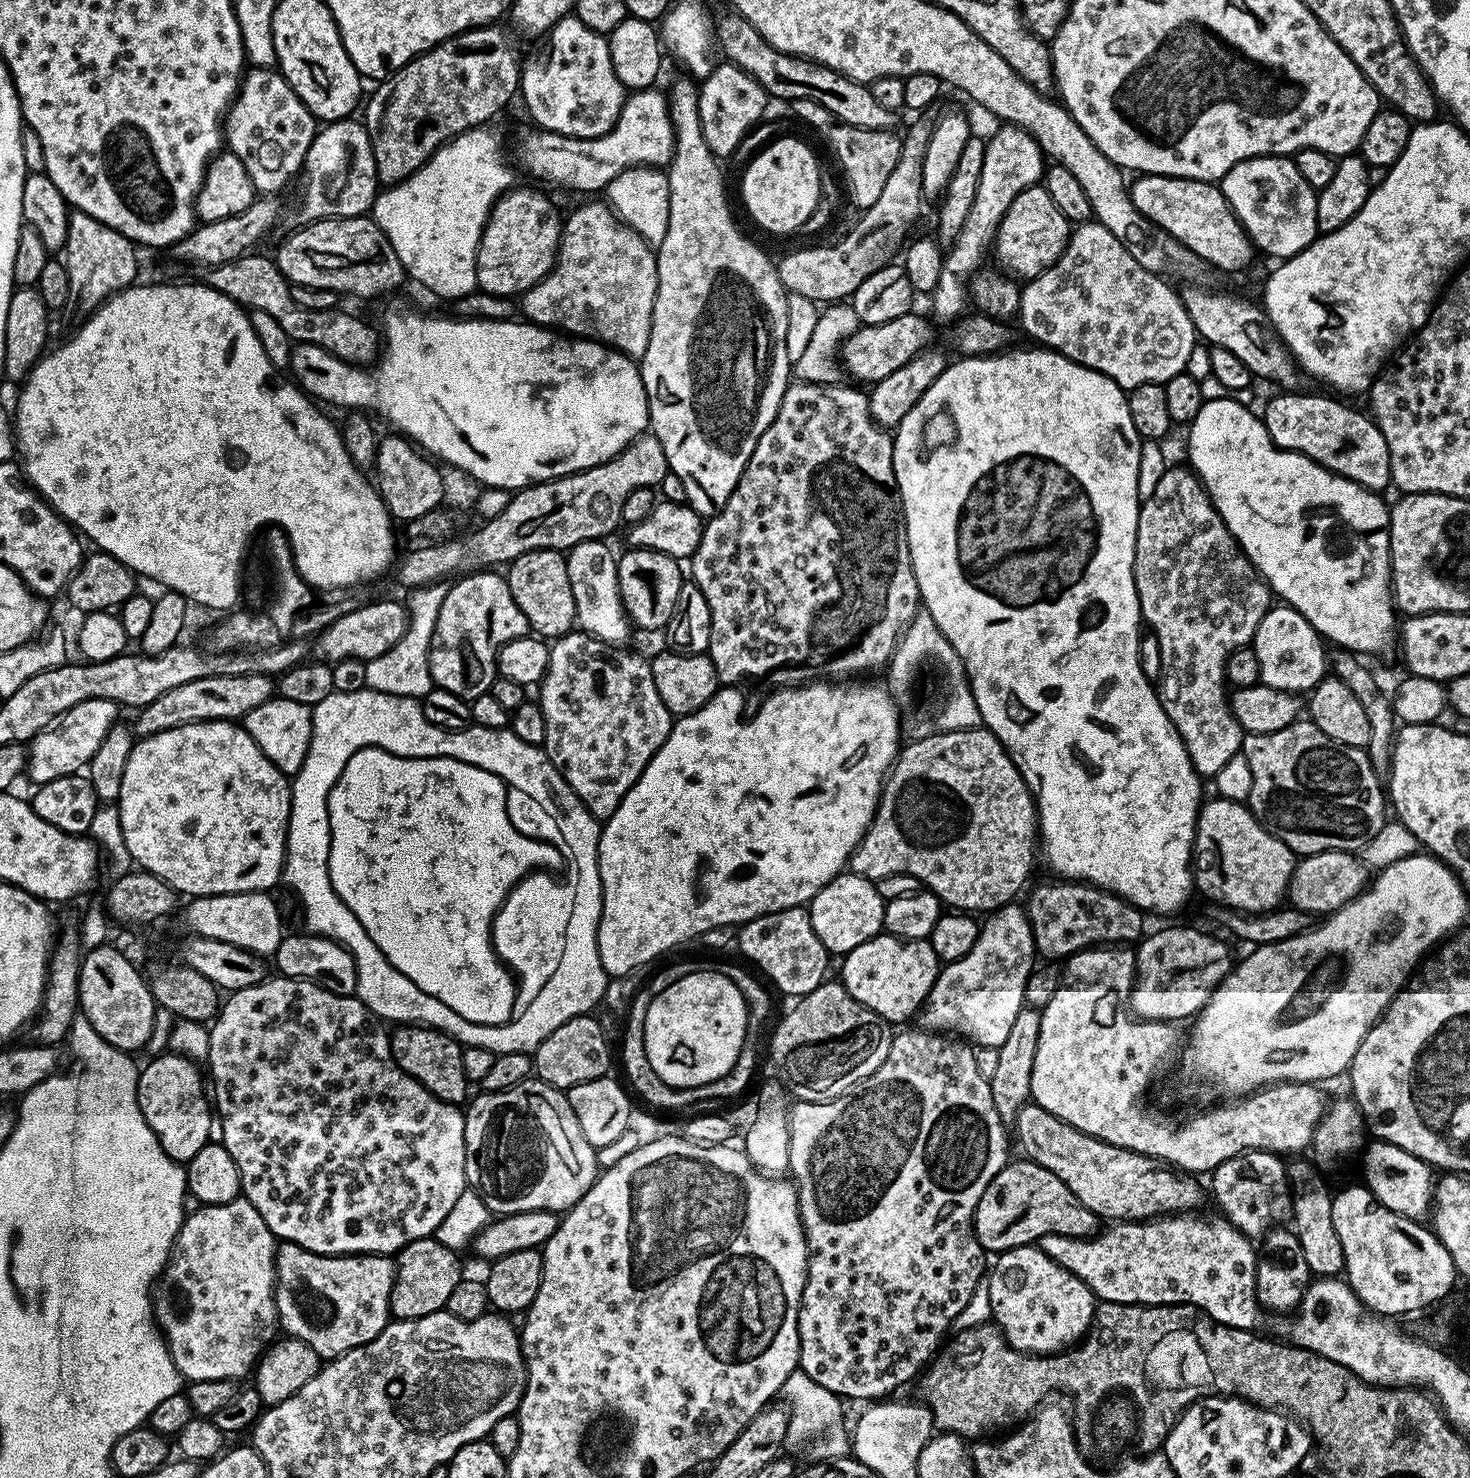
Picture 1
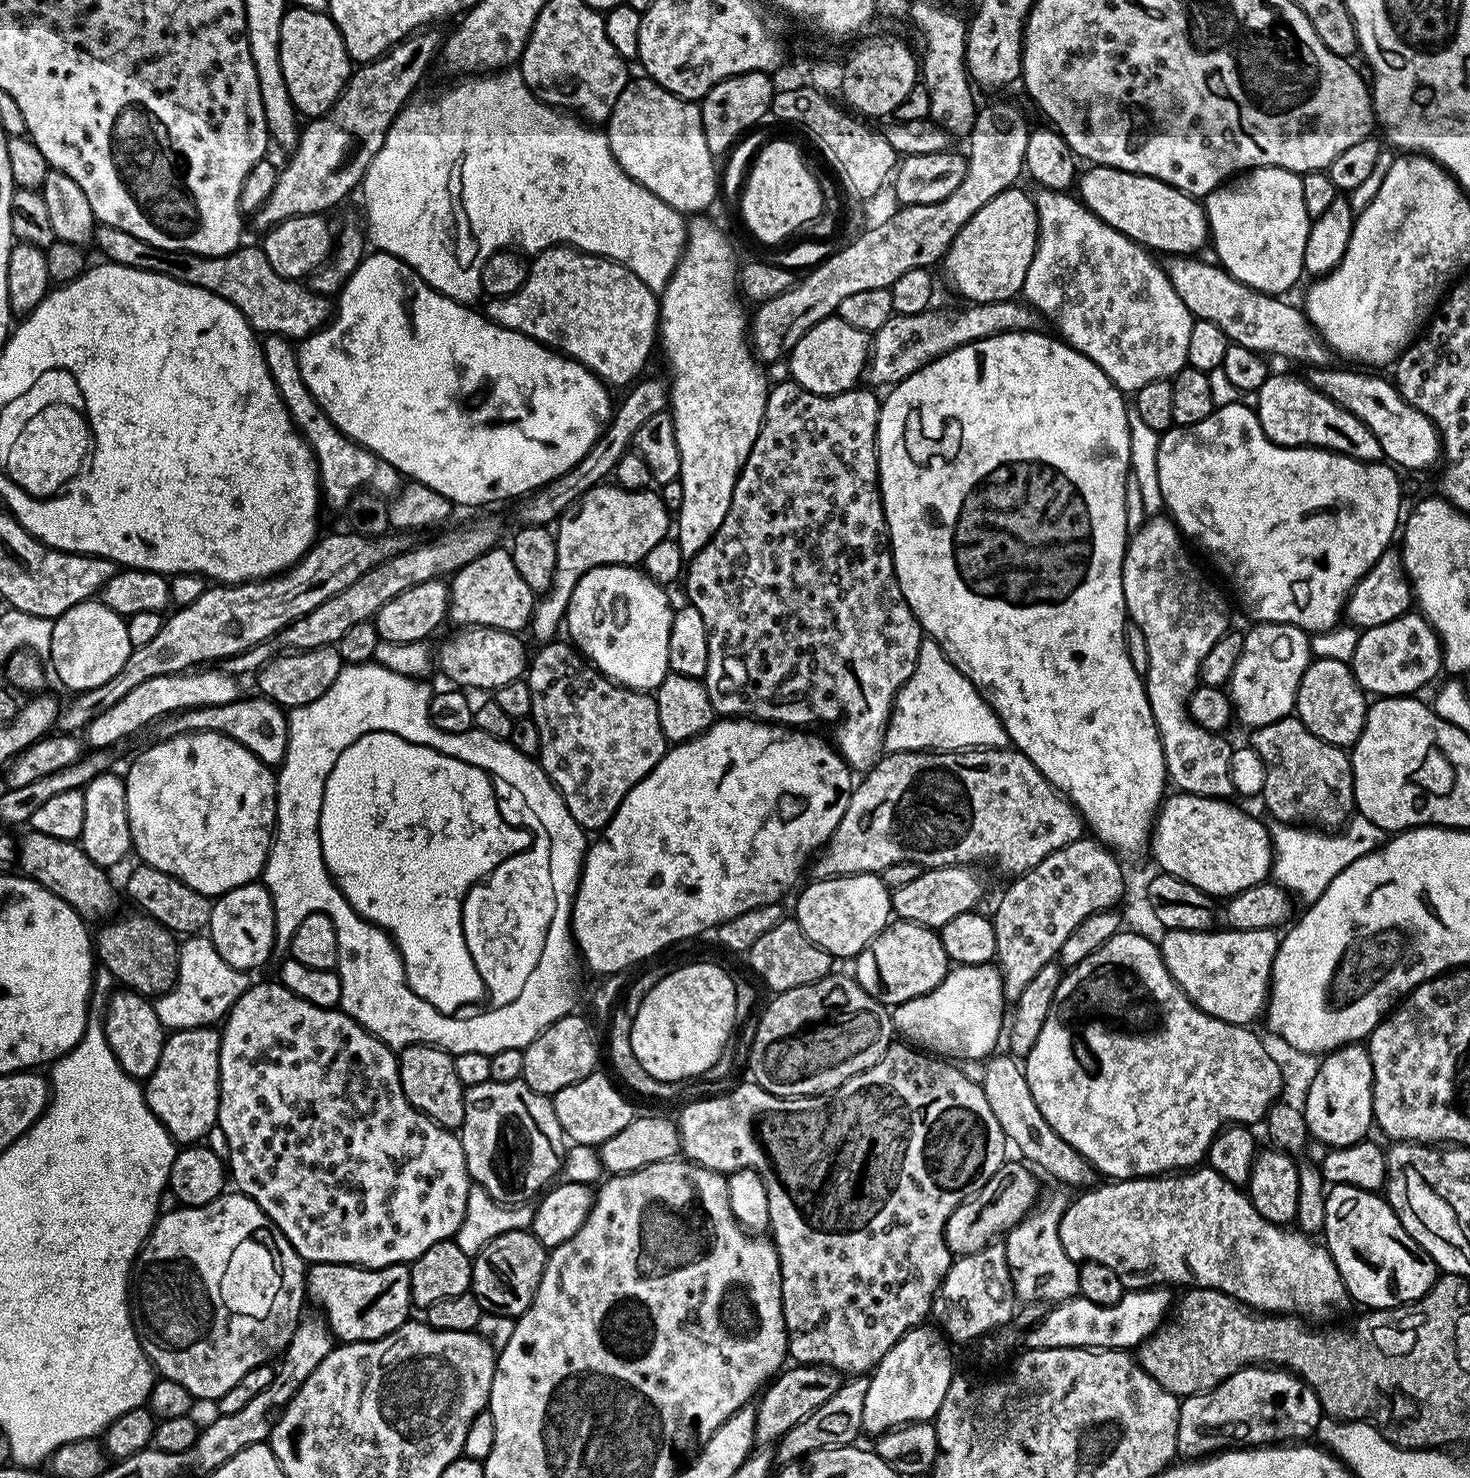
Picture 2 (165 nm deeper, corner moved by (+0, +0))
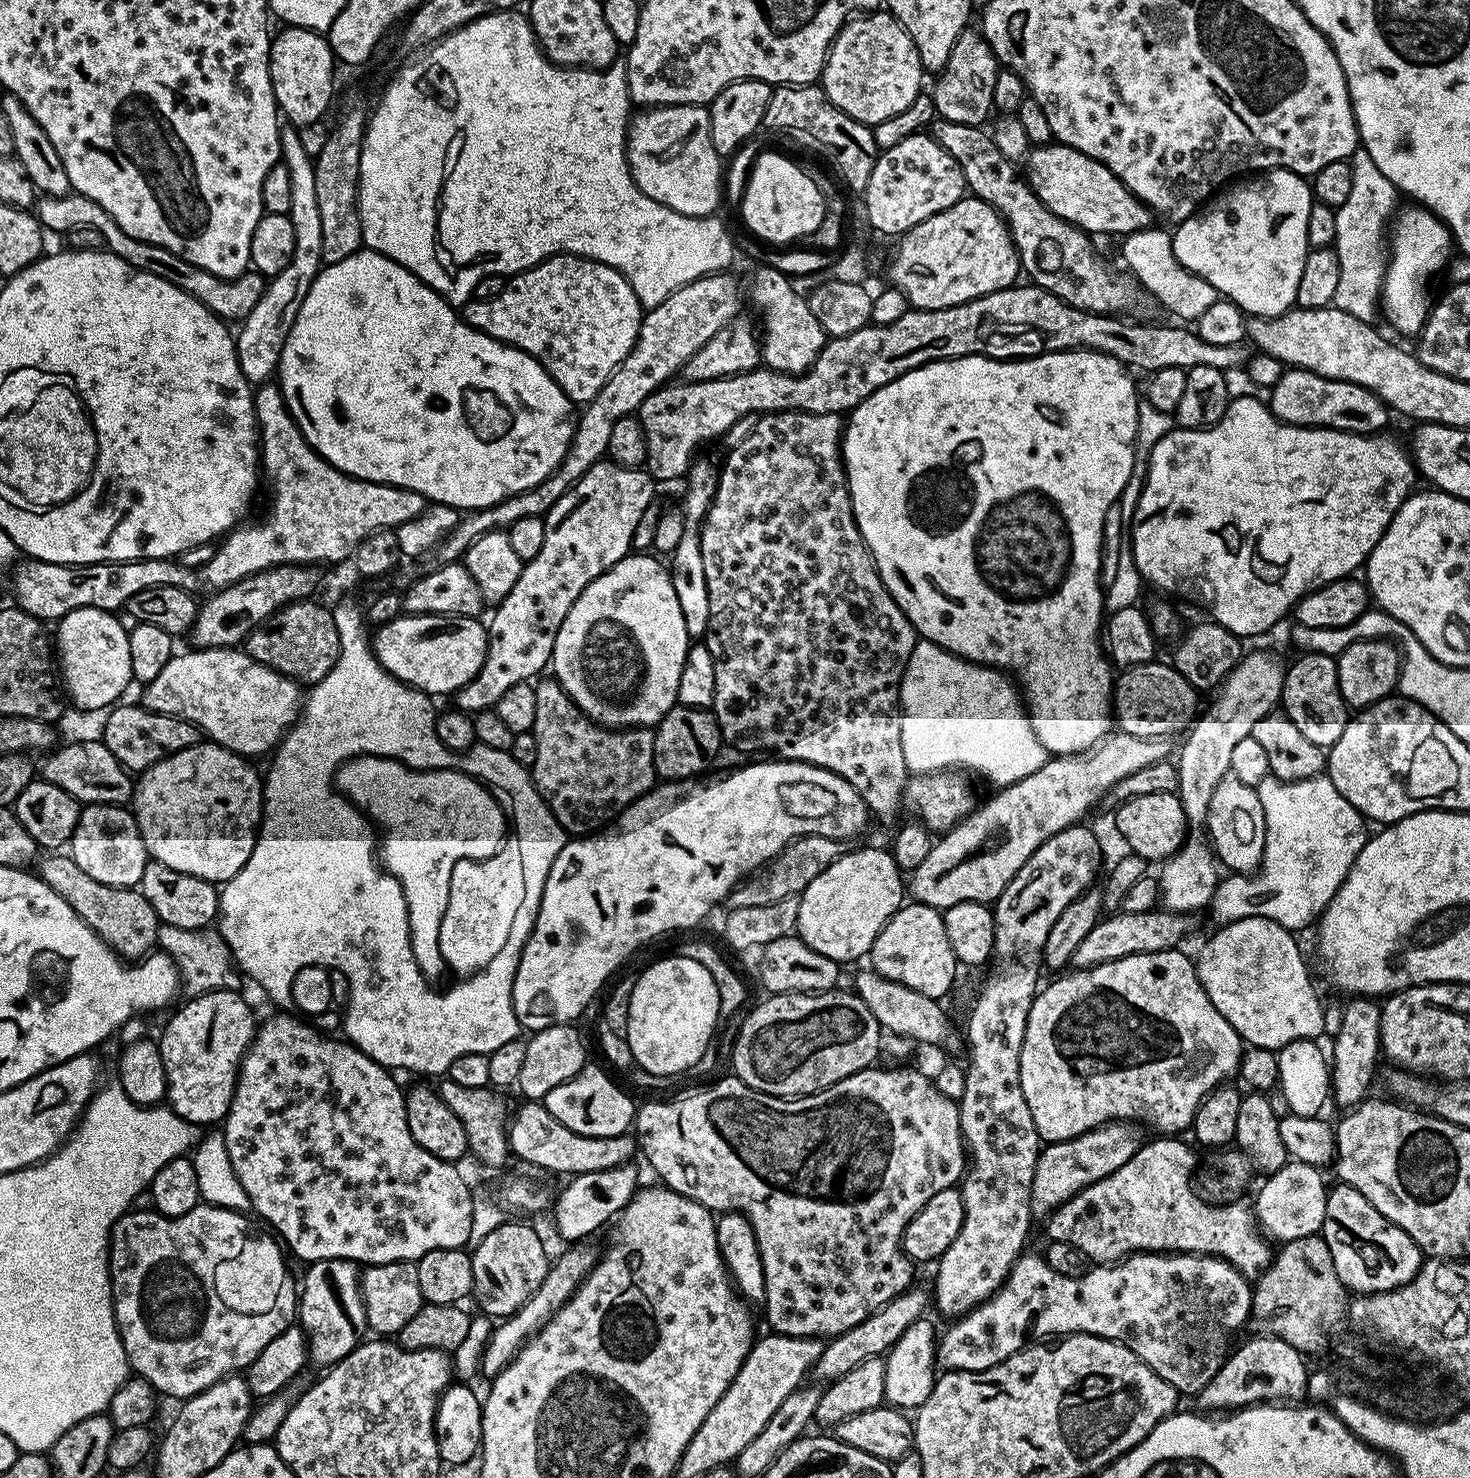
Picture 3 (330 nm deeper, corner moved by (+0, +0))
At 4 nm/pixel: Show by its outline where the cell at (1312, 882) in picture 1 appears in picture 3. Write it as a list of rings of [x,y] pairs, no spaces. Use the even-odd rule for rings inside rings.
[[[1120,910],[1101,918],[1079,943],[1071,963],[1077,969],[1091,968],[1094,964],[1103,964],[1106,960],[1117,960],[1134,954],[1154,954],[1171,952],[1181,947],[1180,943],[1196,928],[1195,915],[1186,912],[1153,910],[1130,914]]]

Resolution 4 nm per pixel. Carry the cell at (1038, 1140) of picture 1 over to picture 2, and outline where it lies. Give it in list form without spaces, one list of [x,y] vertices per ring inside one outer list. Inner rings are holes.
[[[1011,1054],[1000,1055],[987,1057],[982,1087],[986,1102],[990,1102],[990,1110],[994,1110],[994,1118],[998,1118],[998,1126],[1002,1126],[1005,1141],[1011,1147],[1013,1144],[1025,1156],[1021,1157],[1029,1165],[1049,1172],[1054,1179],[1061,1180],[1064,1184],[1073,1184],[1076,1190],[1091,1189],[1098,1180],[1098,1173],[1092,1163],[1078,1154],[1078,1150],[1074,1150],[1074,1146],[1070,1146],[1070,1142],[1066,1142],[1066,1138],[1059,1136],[1050,1122],[1042,1118],[1042,1110],[1038,1110],[1038,1102],[1034,1102],[1028,1089],[1021,1061]]]

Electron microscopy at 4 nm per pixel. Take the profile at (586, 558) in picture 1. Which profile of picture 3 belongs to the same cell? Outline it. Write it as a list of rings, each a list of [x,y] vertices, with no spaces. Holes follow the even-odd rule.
[[[629,554],[624,556],[612,568],[607,568],[602,575],[594,578],[594,582],[590,582],[586,586],[586,590],[582,590],[582,594],[578,594],[578,598],[574,602],[574,606],[570,606],[570,614],[566,614],[566,618],[562,622],[562,626],[558,630],[558,634],[554,638],[554,650],[550,661],[550,672],[556,681],[564,688],[564,692],[568,695],[578,707],[596,724],[603,724],[605,728],[619,730],[622,728],[642,728],[645,726],[655,726],[660,723],[660,719],[675,708],[678,701],[678,678],[682,678],[682,666],[686,662],[686,654],[690,647],[690,637],[686,630],[686,622],[682,622],[682,609],[678,607],[678,594],[674,594],[674,582],[672,581],[672,573],[667,567],[664,568],[655,560],[652,554]]]

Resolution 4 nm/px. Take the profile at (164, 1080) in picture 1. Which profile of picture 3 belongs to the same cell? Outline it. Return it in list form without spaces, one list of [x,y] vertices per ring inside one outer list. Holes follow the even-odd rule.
[[[220,988],[215,992],[185,999],[185,1004],[169,1018],[164,1033],[158,1036],[168,1083],[166,1104],[173,1112],[186,1118],[186,1122],[197,1126],[216,1126],[228,1115],[228,1107],[236,1089],[236,1078],[240,1075],[240,1061],[252,1045],[258,1027],[258,1019],[252,1013],[251,1006],[240,996],[242,995],[239,991]]]

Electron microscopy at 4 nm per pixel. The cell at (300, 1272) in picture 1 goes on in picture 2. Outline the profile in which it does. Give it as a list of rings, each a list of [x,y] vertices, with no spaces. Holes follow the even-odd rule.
[[[312,1264],[306,1272],[306,1292],[317,1304],[328,1321],[332,1335],[340,1342],[381,1340],[409,1319],[408,1308],[413,1307],[410,1294],[410,1268],[408,1264],[391,1264],[385,1268],[361,1268],[355,1264]]]

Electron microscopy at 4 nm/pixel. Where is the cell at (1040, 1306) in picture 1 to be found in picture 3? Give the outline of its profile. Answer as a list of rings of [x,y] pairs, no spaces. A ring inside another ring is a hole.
[[[1113,1122],[1103,1128],[1091,1128],[1086,1134],[1072,1140],[1048,1142],[1041,1147],[1040,1157],[1034,1170],[1032,1183],[1032,1214],[1044,1218],[1056,1211],[1060,1205],[1074,1198],[1086,1186],[1114,1174],[1140,1149],[1141,1129],[1132,1122]]]

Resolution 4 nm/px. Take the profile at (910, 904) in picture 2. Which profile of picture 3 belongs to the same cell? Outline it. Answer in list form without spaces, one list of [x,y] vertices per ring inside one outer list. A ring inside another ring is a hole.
[[[1114,730],[1110,732],[1107,738],[1102,740],[1097,740],[1096,745],[1093,748],[1087,748],[1085,752],[1074,752],[1070,756],[1058,756],[1055,758],[1050,758],[1046,763],[1041,766],[1038,771],[1034,774],[1030,774],[1026,778],[1022,778],[1018,782],[1013,784],[1003,785],[988,801],[981,803],[970,815],[964,820],[960,821],[959,824],[955,824],[953,828],[949,828],[947,832],[943,833],[933,843],[932,849],[930,850],[930,855],[922,861],[922,866],[918,866],[910,874],[910,896],[915,903],[925,904],[931,908],[945,909],[950,906],[958,906],[958,902],[978,902],[979,904],[991,905],[993,902],[1000,899],[1000,895],[1006,890],[1006,886],[1014,878],[1014,874],[1018,874],[1018,870],[1022,870],[1022,866],[1026,866],[1026,862],[1030,858],[1030,854],[1034,854],[1034,850],[1038,850],[1038,846],[1042,842],[1046,842],[1054,834],[1058,834],[1062,830],[1072,827],[1073,824],[1081,823],[1085,818],[1084,815],[1091,810],[1095,804],[1099,805],[1103,801],[1104,795],[1115,786],[1118,782],[1122,782],[1122,778],[1126,778],[1130,774],[1134,774],[1138,770],[1142,770],[1146,766],[1150,766],[1154,762],[1159,760],[1169,759],[1170,753],[1168,751],[1172,748],[1173,741],[1166,736],[1151,736],[1150,738],[1134,738],[1130,734],[1121,732],[1119,730]]]

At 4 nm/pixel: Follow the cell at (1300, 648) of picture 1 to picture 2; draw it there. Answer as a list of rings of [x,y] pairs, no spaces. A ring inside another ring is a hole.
[[[1263,622],[1251,626],[1252,629],[1244,632],[1242,658],[1234,666],[1230,695],[1235,719],[1240,719],[1248,730],[1255,730],[1293,715],[1298,682],[1302,682],[1302,674],[1306,674],[1313,654],[1309,633],[1298,626]]]

